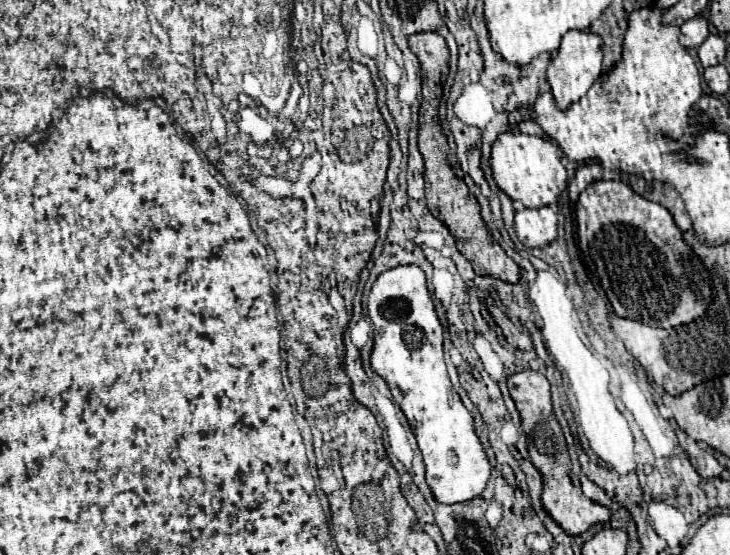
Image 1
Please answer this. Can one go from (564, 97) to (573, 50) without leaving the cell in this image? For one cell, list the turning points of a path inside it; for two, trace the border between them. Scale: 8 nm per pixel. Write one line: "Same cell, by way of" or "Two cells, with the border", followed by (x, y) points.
Same cell, by way of (573, 74)

